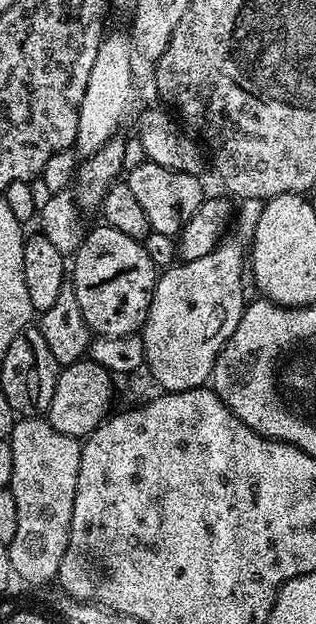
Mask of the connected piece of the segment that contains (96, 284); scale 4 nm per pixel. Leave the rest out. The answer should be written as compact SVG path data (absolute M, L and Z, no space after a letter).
M99 226L93 231L89 230L80 240L80 247L70 263L70 285L76 291L78 305L82 305L82 317L86 317L89 331L100 337L135 335L143 328L148 316L158 268L150 261L141 240L126 237L126 233L122 233L117 227Z

